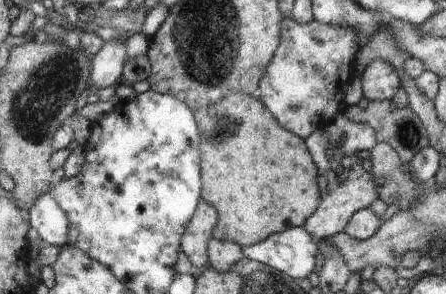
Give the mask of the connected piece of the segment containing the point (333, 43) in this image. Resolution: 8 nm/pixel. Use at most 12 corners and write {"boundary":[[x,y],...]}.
{"boundary":[[283,18],[257,97],[293,134],[344,111],[356,32]]}

